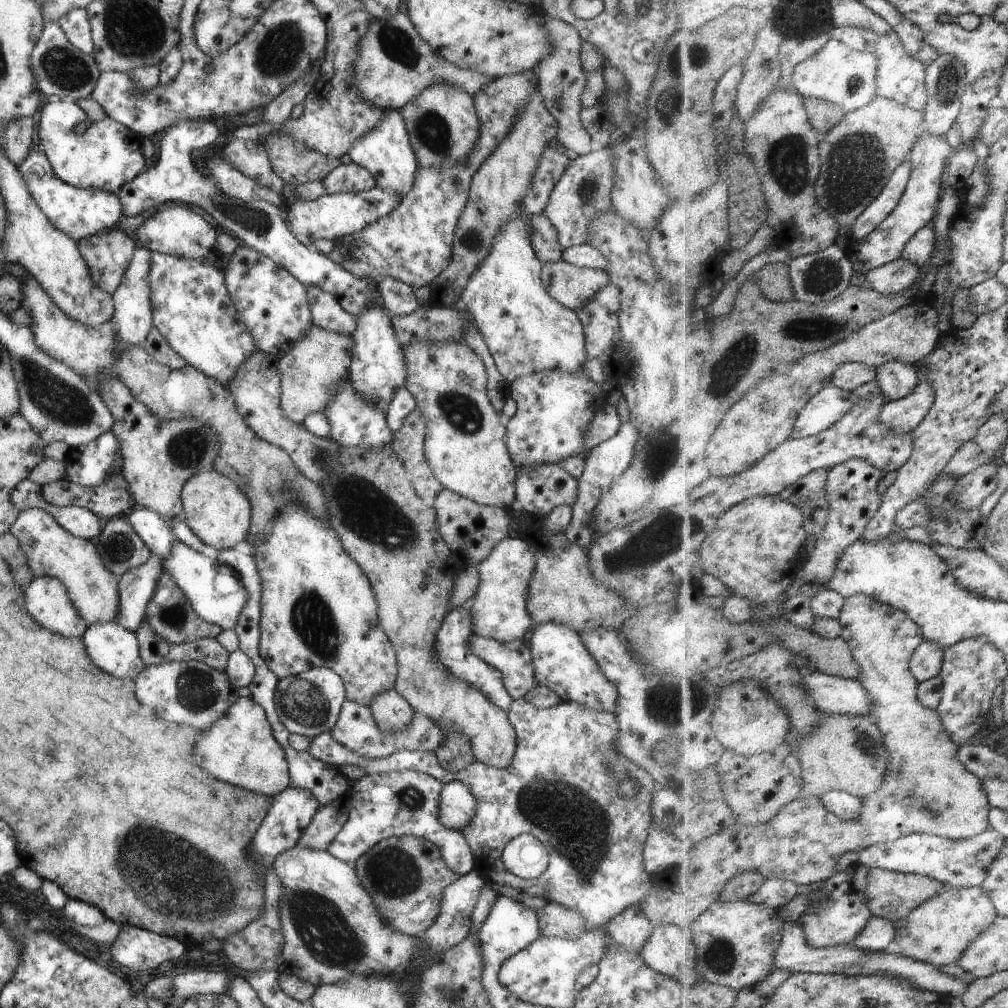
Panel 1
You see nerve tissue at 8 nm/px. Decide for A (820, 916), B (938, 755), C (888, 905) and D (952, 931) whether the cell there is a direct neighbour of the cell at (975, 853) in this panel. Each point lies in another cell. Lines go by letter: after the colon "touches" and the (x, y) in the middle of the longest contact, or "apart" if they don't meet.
A: touches (864, 865)
B: touches (924, 832)
C: touches (908, 872)
D: touches (962, 887)

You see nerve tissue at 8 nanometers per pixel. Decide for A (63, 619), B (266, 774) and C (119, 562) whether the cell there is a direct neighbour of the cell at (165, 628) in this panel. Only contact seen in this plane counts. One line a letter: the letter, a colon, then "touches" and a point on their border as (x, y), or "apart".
A: apart
B: apart
C: apart

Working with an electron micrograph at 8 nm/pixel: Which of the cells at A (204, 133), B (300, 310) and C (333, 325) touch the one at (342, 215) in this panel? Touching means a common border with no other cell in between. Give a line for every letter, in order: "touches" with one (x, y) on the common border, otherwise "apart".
A: touches (293, 235)
B: apart
C: apart

